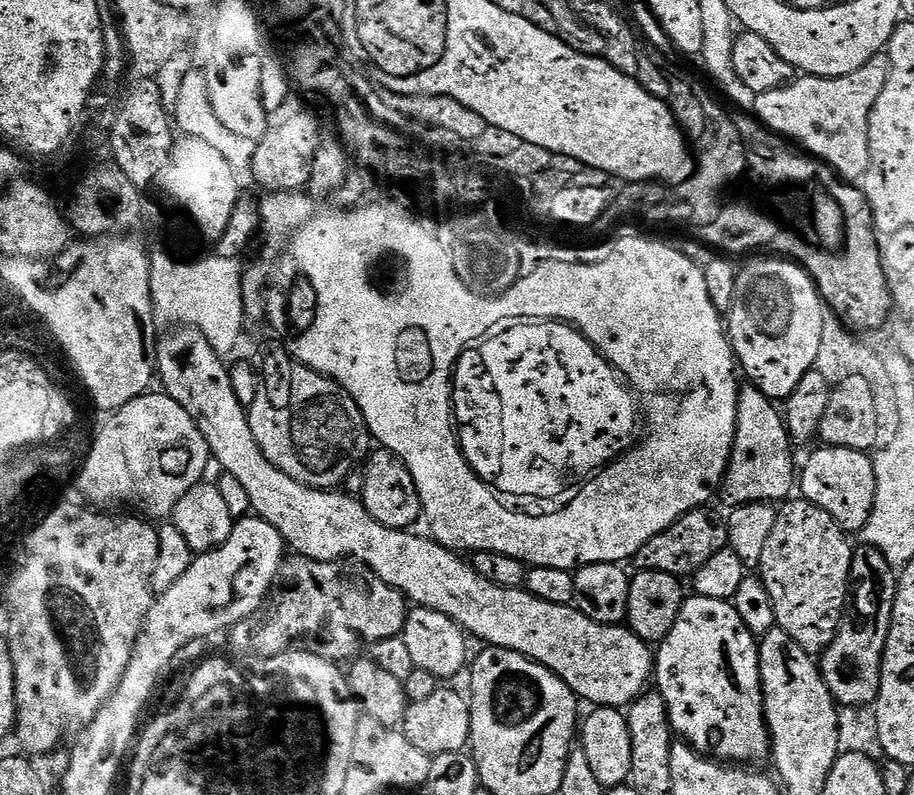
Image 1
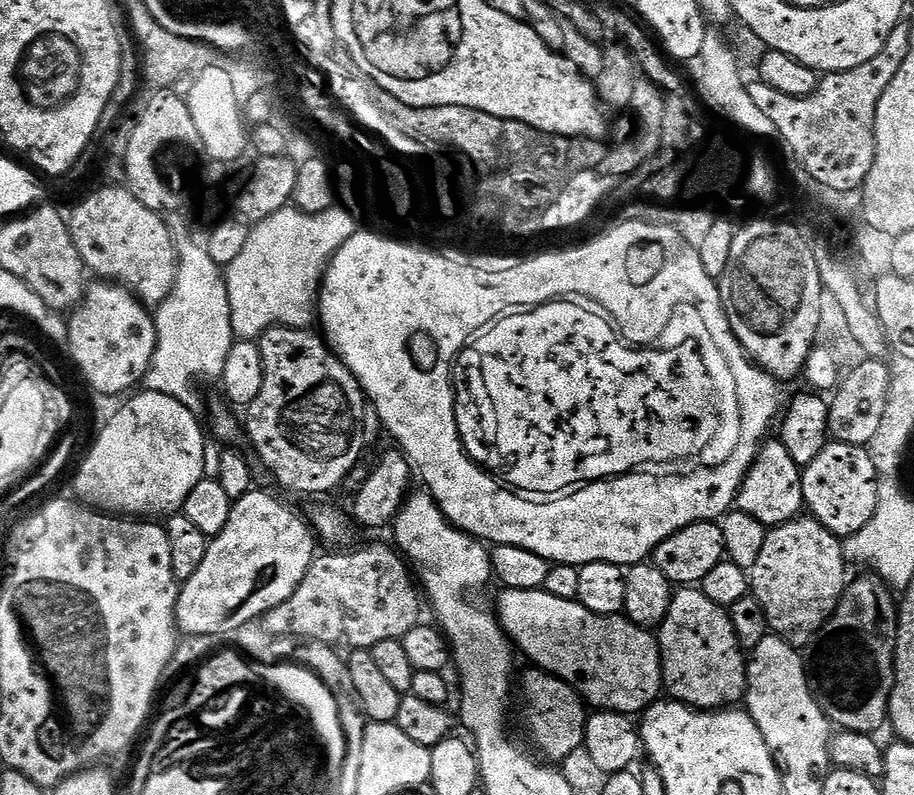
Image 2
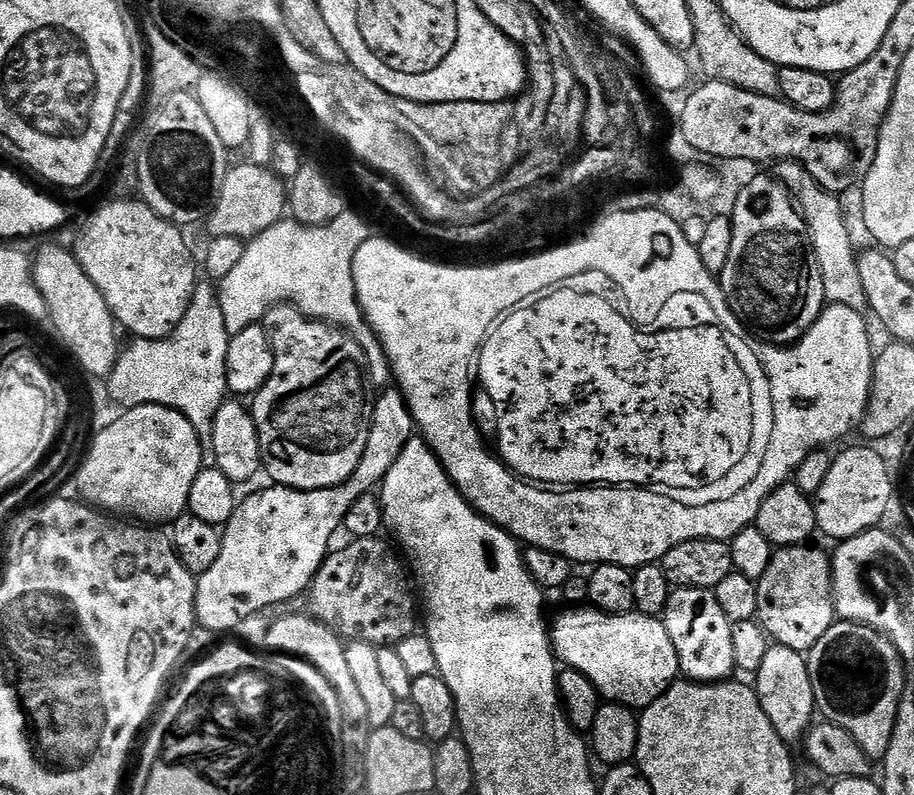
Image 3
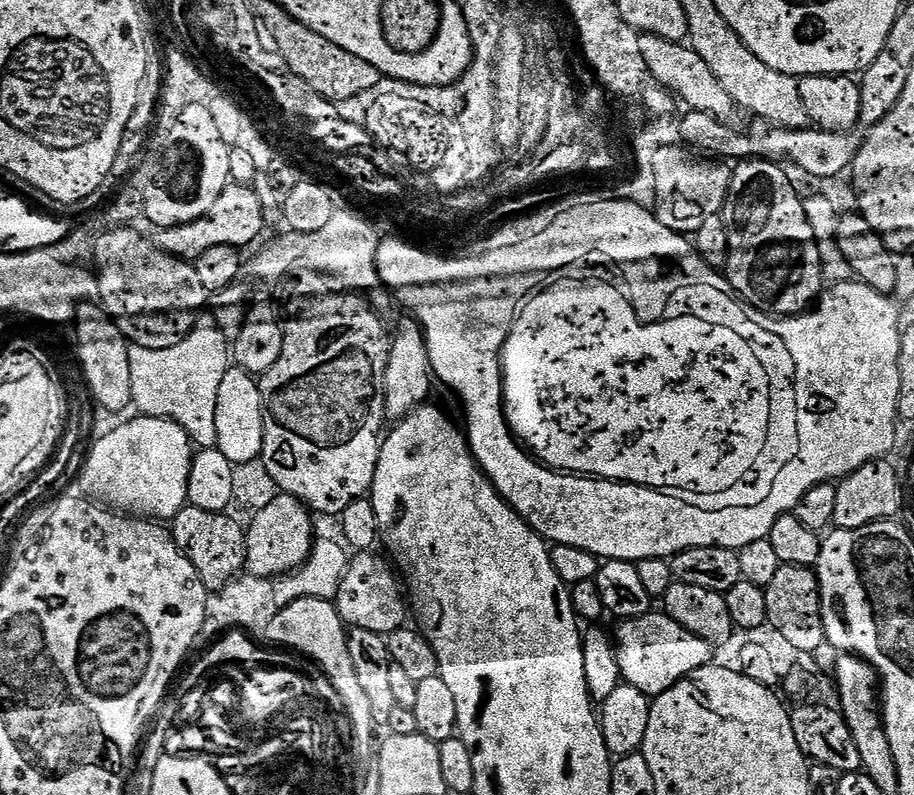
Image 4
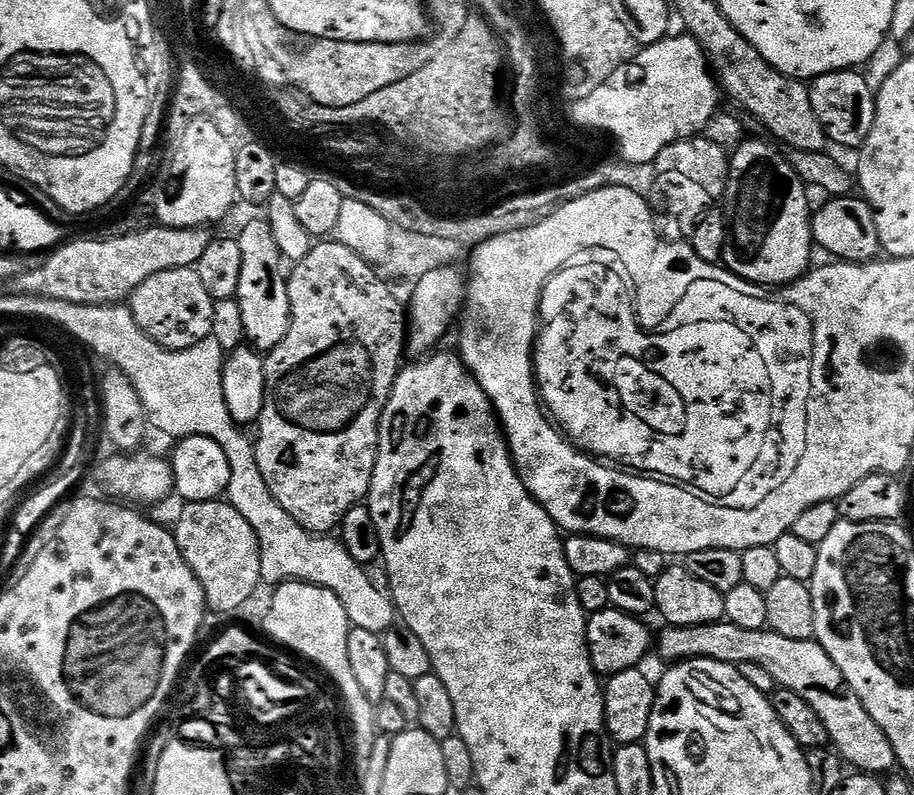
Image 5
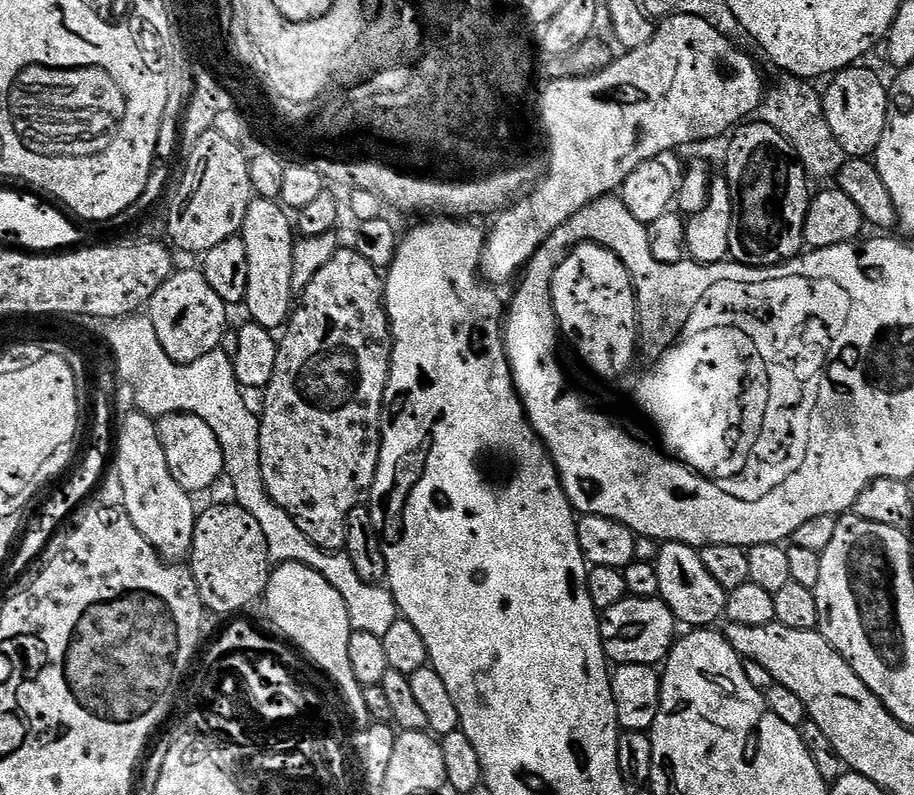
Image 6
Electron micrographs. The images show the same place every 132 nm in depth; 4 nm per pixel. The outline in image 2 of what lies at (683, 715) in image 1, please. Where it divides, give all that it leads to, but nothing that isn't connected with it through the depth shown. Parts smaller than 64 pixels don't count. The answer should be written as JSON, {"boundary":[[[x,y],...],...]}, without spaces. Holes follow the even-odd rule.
{"boundary":[[[684,586],[673,595],[670,610],[658,629],[660,661],[664,667],[664,688],[667,695],[680,700],[689,708],[719,710],[739,705],[748,690],[748,664],[746,652],[736,637],[731,615],[718,607],[699,587]]]}

